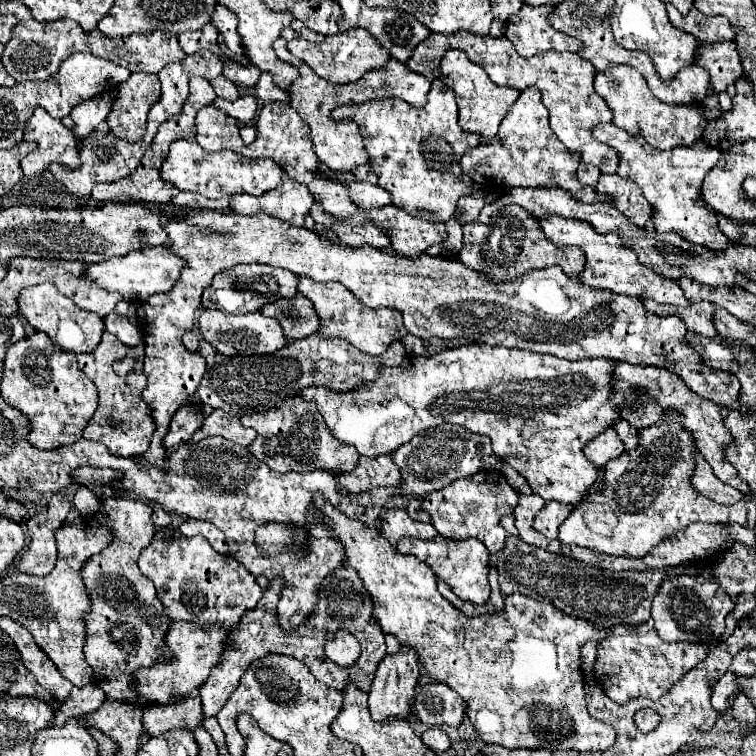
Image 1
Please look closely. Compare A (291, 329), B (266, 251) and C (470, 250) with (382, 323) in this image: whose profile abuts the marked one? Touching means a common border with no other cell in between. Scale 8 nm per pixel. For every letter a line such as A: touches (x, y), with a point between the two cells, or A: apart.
A: touches (312, 306)
B: touches (358, 299)
C: apart

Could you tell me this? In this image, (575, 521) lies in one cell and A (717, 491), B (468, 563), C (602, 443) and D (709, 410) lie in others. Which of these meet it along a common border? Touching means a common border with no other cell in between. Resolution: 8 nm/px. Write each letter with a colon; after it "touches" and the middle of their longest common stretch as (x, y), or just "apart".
A: touches (694, 485)
B: apart
C: touches (614, 458)
D: touches (681, 421)

